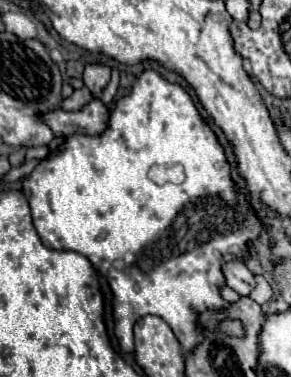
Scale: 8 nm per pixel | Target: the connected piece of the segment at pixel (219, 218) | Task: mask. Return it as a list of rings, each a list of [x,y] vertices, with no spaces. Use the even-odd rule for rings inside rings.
[[[146,69],[142,71],[142,75],[136,79],[132,91],[128,95],[124,95],[122,99],[118,99],[114,103],[114,107],[110,109],[110,115],[108,115],[108,125],[106,129],[92,137],[92,135],[68,135],[64,139],[64,143],[60,145],[60,149],[50,155],[50,159],[42,159],[36,169],[22,181],[22,189],[26,193],[26,197],[30,199],[30,209],[34,213],[34,227],[42,239],[42,243],[50,249],[56,249],[56,251],[76,251],[80,255],[84,255],[102,275],[108,277],[110,281],[110,287],[112,287],[112,293],[114,293],[114,325],[116,325],[116,337],[120,341],[120,349],[124,353],[132,353],[134,351],[134,333],[132,333],[132,327],[138,319],[142,319],[144,315],[158,315],[162,317],[174,331],[174,335],[180,339],[182,343],[182,349],[186,353],[192,353],[202,341],[204,341],[204,335],[206,335],[206,327],[200,323],[200,315],[204,315],[206,311],[226,311],[230,309],[230,303],[222,299],[220,295],[220,289],[226,285],[226,277],[224,277],[224,265],[226,263],[232,263],[232,261],[248,261],[250,259],[250,253],[246,249],[246,243],[250,243],[252,239],[260,237],[262,231],[268,229],[266,223],[260,221],[258,217],[258,211],[256,207],[252,205],[250,197],[244,195],[242,191],[236,189],[234,185],[234,179],[232,179],[232,167],[226,159],[226,153],[222,149],[222,145],[218,143],[218,137],[216,133],[210,129],[210,125],[206,123],[206,119],[198,113],[194,101],[192,101],[192,95],[186,91],[186,87],[182,87],[180,83],[170,83],[166,81],[158,71],[154,69]],[[180,163],[184,167],[184,173],[186,173],[186,179],[182,185],[154,185],[150,179],[148,179],[148,169],[154,167],[154,165],[176,165]],[[120,259],[124,261],[124,269],[118,271],[112,267],[112,263]]]

